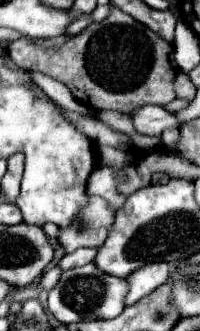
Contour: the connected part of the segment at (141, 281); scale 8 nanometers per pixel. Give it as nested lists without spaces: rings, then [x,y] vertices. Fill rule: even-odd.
[[[150,263],[150,265],[140,267],[140,271],[134,271],[128,277],[130,291],[128,291],[126,305],[132,305],[132,303],[148,297],[160,285],[164,285],[168,281],[168,271],[170,271],[168,263]]]

